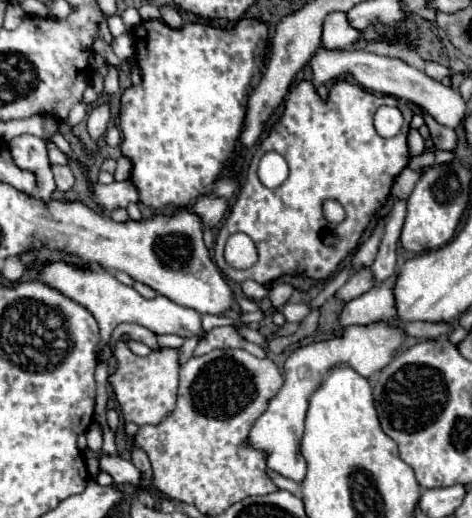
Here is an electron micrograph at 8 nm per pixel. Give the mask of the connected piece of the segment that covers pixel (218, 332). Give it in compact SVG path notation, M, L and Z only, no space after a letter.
M216 327L208 333L202 353L208 353L212 349L224 349L224 347L240 347L255 355L258 358L265 358L266 352L262 347L256 347L256 344L250 343L236 331L236 327Z

